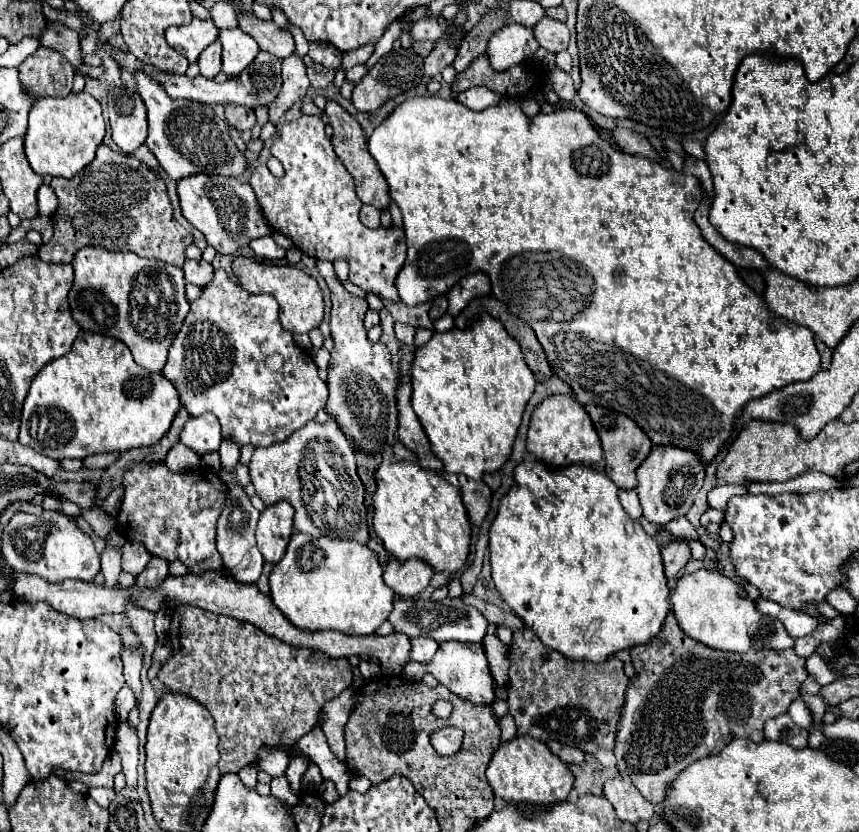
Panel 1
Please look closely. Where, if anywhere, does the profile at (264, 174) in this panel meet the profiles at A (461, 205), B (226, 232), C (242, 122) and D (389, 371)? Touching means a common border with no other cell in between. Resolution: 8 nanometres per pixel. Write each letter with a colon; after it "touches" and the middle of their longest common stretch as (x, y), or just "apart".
A: touches (403, 264)
B: touches (260, 206)
C: apart
D: touches (325, 259)

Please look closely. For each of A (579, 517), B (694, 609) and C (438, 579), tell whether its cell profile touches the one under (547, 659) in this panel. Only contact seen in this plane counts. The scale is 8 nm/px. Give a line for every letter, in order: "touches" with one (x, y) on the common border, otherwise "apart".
A: touches (560, 653)
B: apart
C: apart

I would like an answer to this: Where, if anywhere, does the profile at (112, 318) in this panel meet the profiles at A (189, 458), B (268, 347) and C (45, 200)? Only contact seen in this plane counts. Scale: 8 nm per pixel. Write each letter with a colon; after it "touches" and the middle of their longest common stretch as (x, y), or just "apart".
A: apart
B: touches (175, 336)
C: apart

